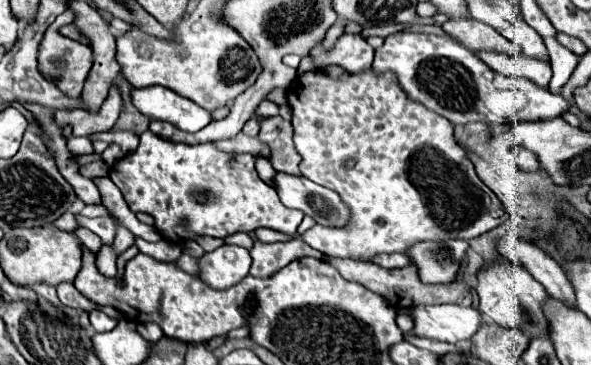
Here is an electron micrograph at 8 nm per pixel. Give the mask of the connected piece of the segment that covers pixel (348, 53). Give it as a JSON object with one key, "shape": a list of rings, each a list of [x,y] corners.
{"shape":[[[343,33],[335,47],[331,51],[315,51],[315,67],[337,63],[345,67],[349,73],[361,73],[367,71],[373,63],[373,49],[367,45],[367,41],[355,33]]]}

